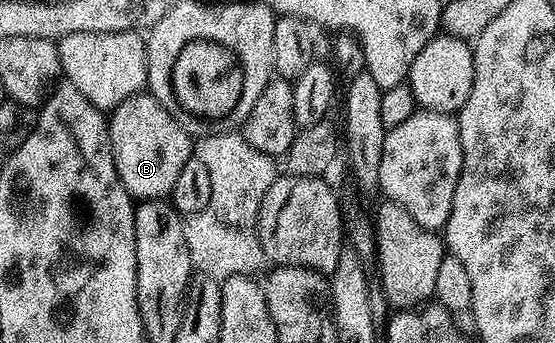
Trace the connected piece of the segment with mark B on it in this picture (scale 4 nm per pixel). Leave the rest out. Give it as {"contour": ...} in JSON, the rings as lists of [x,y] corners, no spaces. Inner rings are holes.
{"contour":[[[148,91],[123,99],[123,103],[111,110],[107,120],[115,171],[129,196],[137,201],[168,198],[179,179],[183,163],[193,156],[195,141],[191,134]]]}

